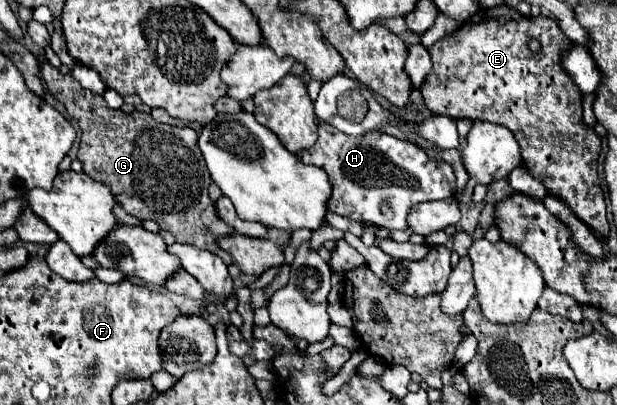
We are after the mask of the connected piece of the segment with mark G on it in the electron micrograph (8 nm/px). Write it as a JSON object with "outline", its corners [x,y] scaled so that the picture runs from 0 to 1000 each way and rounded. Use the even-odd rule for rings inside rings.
{"outline":[[[76,148],[66,158],[66,183],[70,183],[70,198],[76,202],[79,232],[86,232],[96,252],[102,252],[109,277],[115,281],[115,291],[131,311],[135,336],[131,336],[128,395],[135,400],[135,425],[141,435],[147,435],[151,444],[157,444],[170,459],[177,459],[183,484],[199,504],[199,514],[209,528],[216,528],[222,538],[238,538],[238,543],[254,548],[258,563],[277,573],[287,598],[310,602],[310,607],[319,607],[319,612],[332,612],[332,617],[348,622],[355,632],[368,632],[348,602],[348,588],[365,583],[365,578],[378,578],[378,568],[358,538],[352,538],[348,504],[339,494],[335,464],[342,454],[342,440],[339,440],[339,425],[329,405],[326,375],[319,365],[323,331],[316,321],[297,316],[297,311],[258,306],[245,291],[245,281],[222,277],[222,272],[199,286],[196,272],[173,267],[167,237],[154,237],[147,222],[131,217],[128,202],[115,183],[99,183]],[[190,286],[199,286],[199,301],[183,301],[183,291],[190,291]]]}

